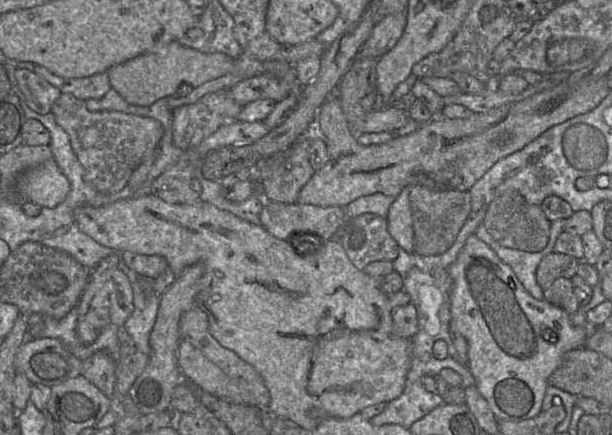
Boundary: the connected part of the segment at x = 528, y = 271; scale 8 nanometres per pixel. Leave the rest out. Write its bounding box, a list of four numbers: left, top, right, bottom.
[491,238,548,300]

